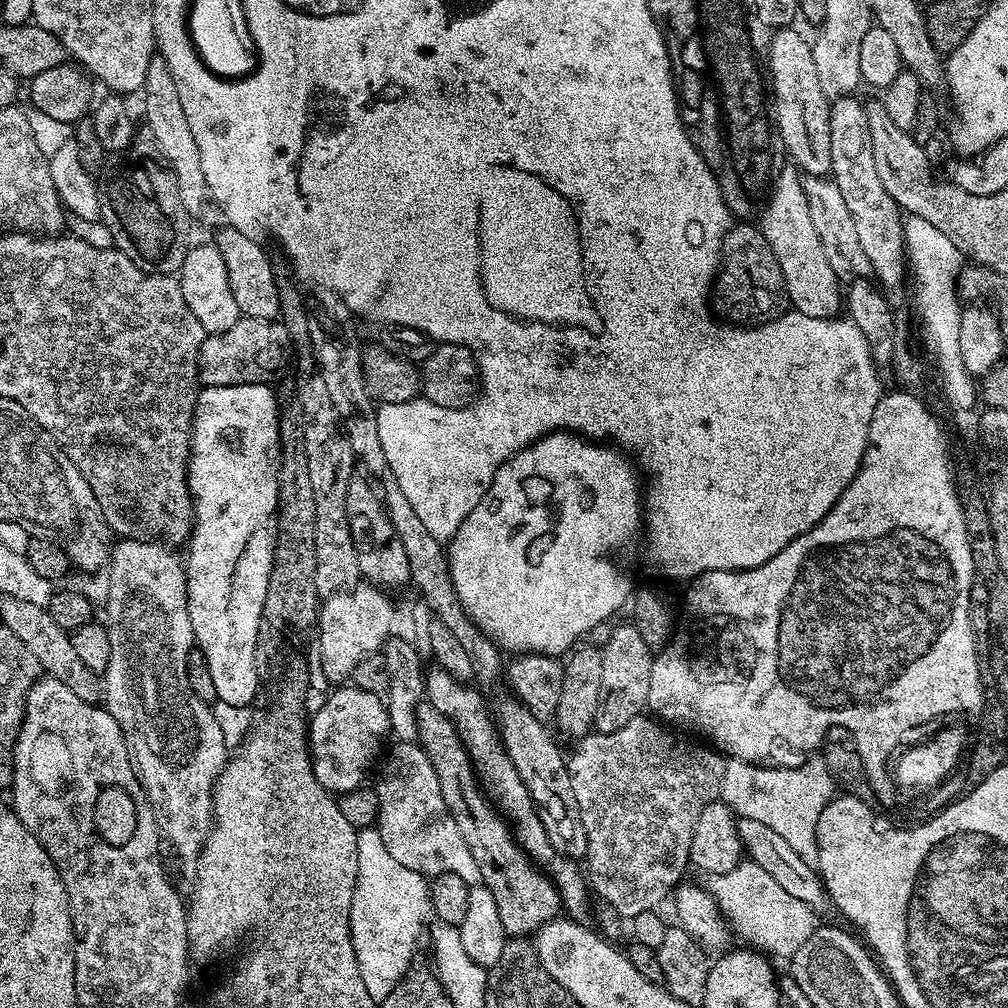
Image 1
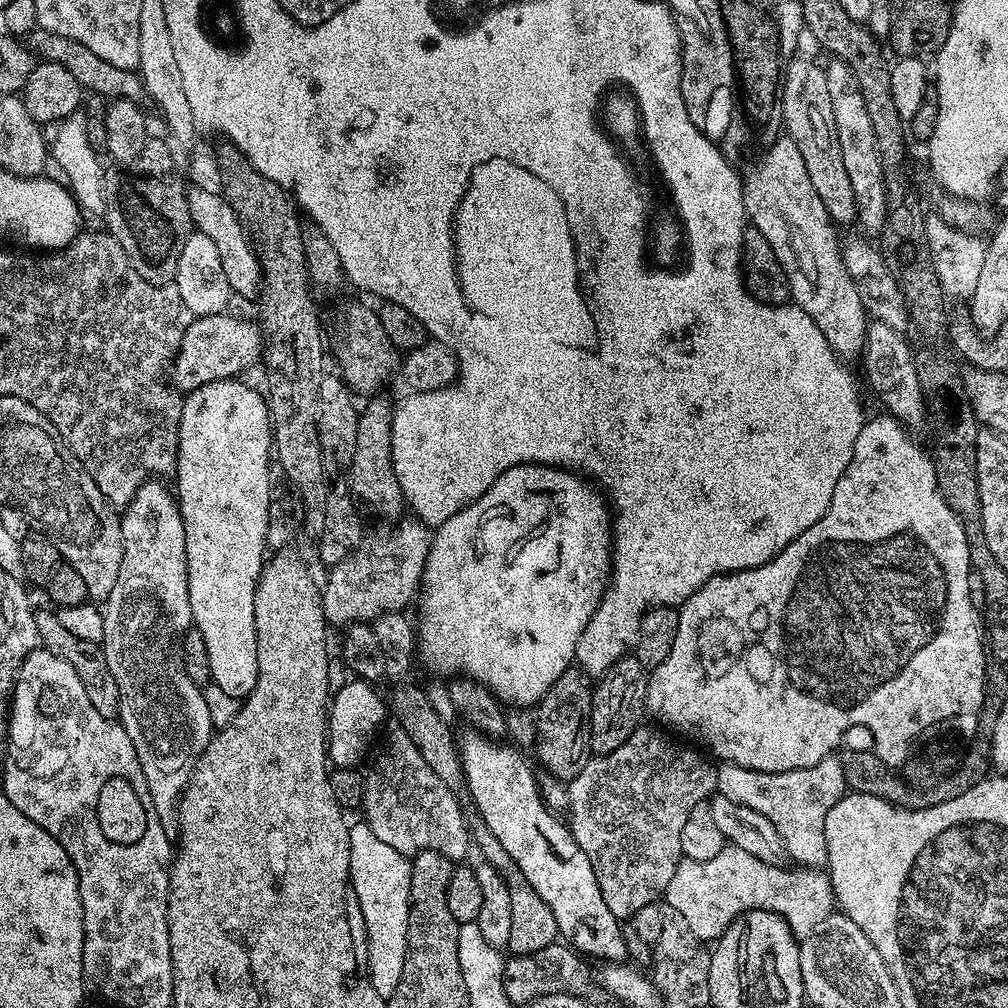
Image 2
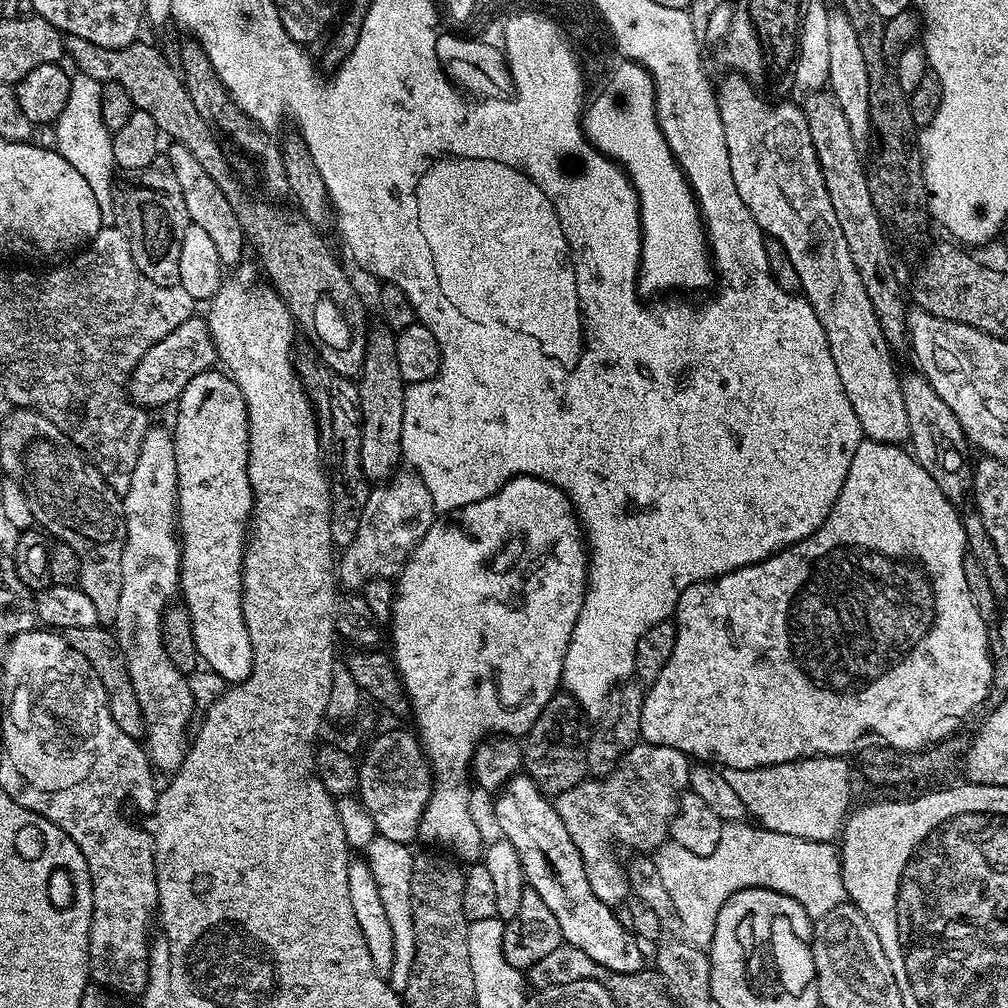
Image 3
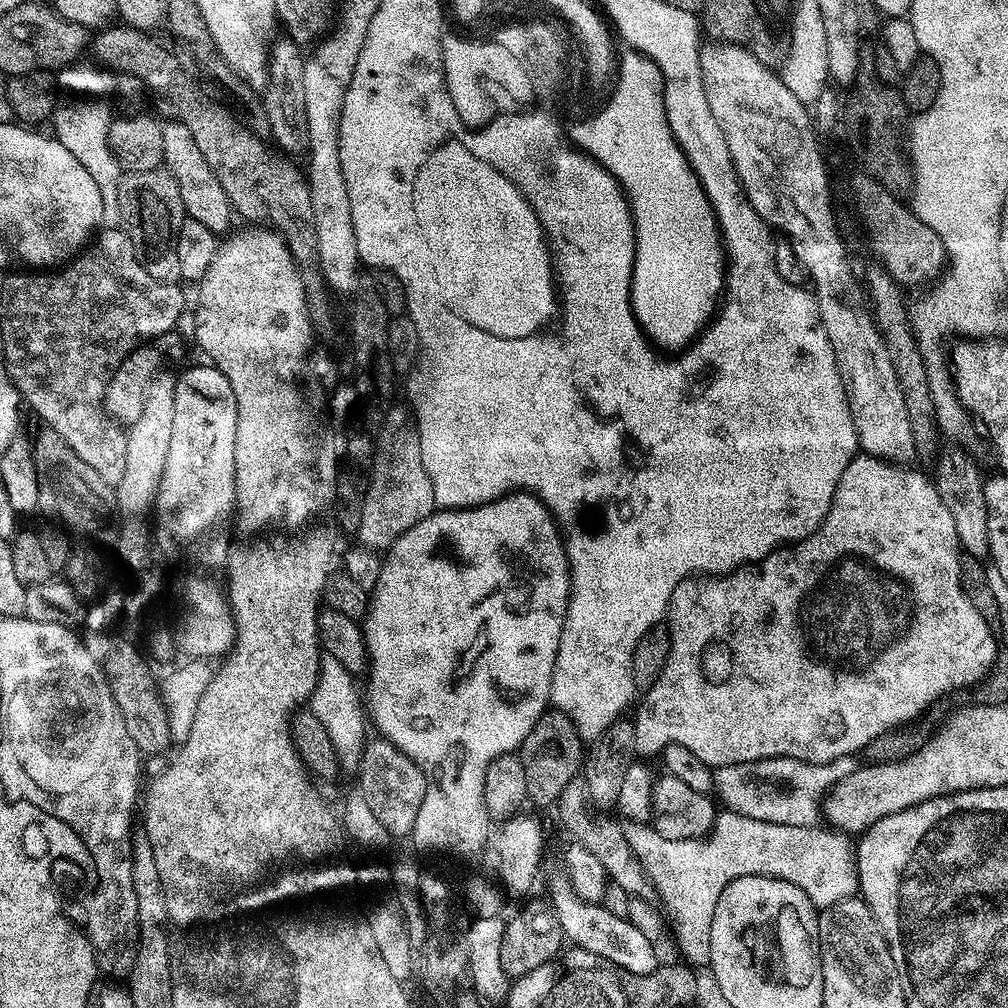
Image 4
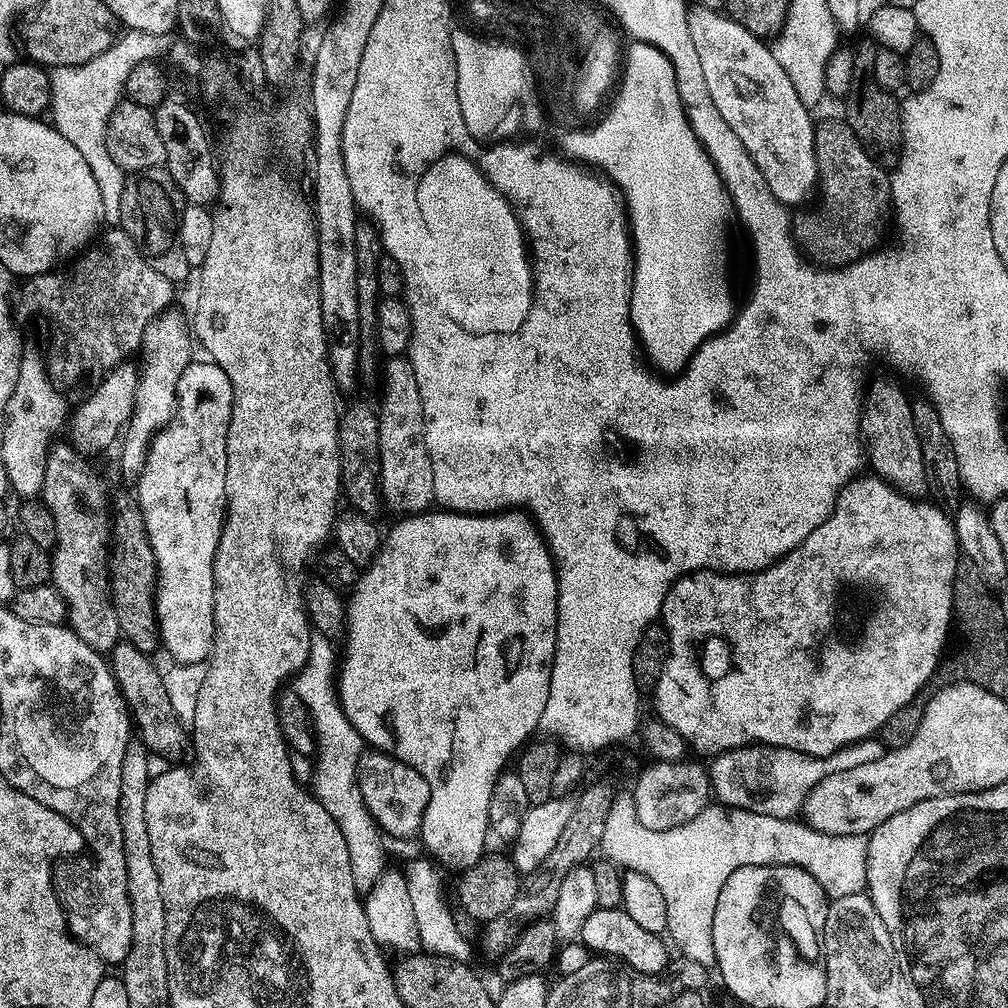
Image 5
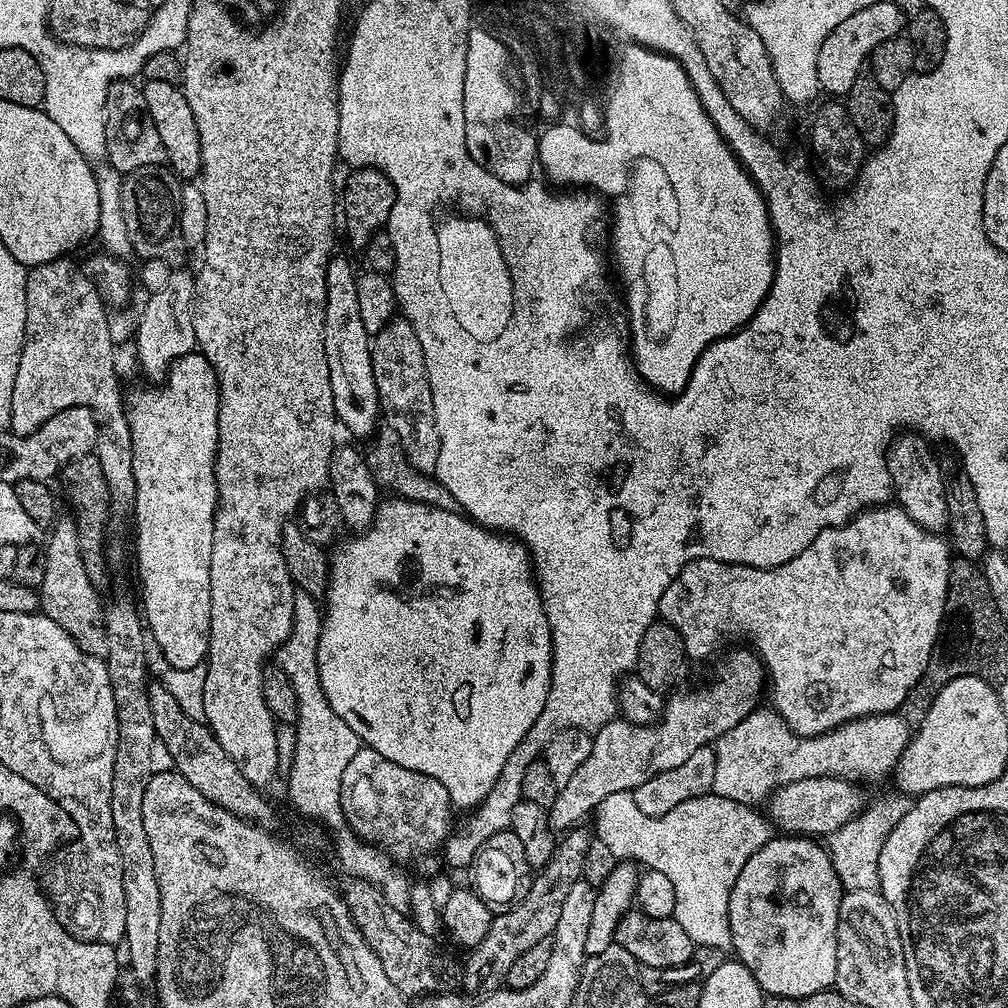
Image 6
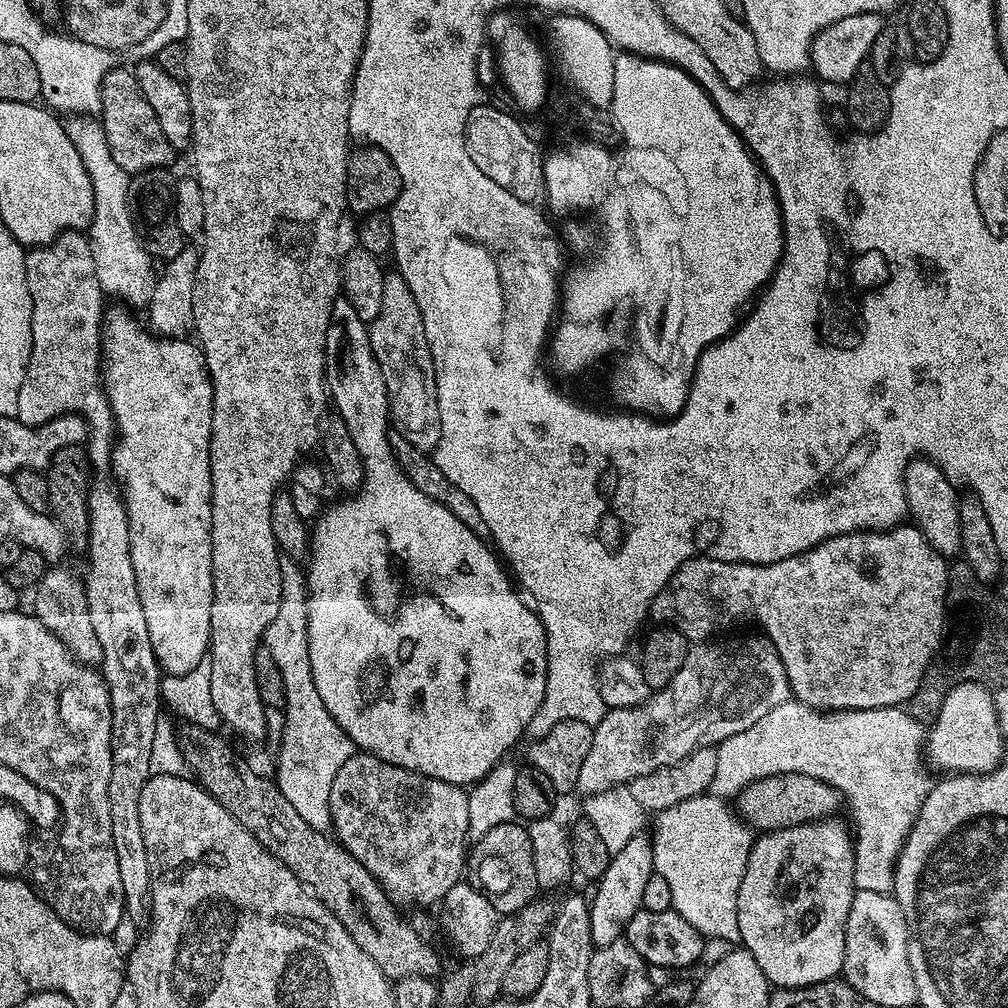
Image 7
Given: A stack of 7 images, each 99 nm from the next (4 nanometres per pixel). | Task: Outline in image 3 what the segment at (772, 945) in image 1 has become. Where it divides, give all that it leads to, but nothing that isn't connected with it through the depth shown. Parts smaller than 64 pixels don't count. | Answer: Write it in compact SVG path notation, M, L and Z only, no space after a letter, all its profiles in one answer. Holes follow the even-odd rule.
M752 822L725 823L718 846L709 856L693 854L685 847L668 842L657 849L654 859L658 874L662 874L662 883L681 917L686 938L701 950L711 949L718 910L726 898L743 888L775 888L797 900L813 918L825 916L846 900L840 853L835 843L778 834Z

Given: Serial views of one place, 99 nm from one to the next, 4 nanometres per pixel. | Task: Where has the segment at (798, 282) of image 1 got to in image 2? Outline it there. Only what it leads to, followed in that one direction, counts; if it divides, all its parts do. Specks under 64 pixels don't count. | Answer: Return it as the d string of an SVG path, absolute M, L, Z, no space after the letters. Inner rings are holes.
M786 134L773 139L768 148L742 176L744 186L744 211L751 227L757 228L770 242L774 254L778 254L778 262L782 262L782 270L786 270L786 278L792 287L791 303L806 310L810 314L812 324L822 330L826 342L845 361L852 360L864 351L864 335L870 323L870 317L862 306L862 298L858 298L858 290L850 278L844 265L841 237L836 237L837 225L828 218L828 211L814 191L810 183L810 174L806 174L806 162L802 162L802 154L798 146Z

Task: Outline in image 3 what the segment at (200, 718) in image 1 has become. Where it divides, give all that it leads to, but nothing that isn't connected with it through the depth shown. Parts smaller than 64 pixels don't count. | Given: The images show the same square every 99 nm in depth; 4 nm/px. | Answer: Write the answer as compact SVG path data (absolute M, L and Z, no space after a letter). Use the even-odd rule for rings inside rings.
M149 427L146 438L142 438L142 446L138 454L138 462L134 462L134 474L130 474L130 490L122 494L122 503L124 505L124 525L126 526L126 546L122 550L122 594L118 594L118 614L114 621L114 635L116 637L116 646L120 649L120 654L124 658L124 665L128 671L128 681L132 684L132 689L136 695L136 701L140 706L140 712L144 715L144 735L146 741L146 751L153 769L160 768L167 774L175 774L182 766L184 756L188 752L190 743L190 728L188 732L188 723L192 720L192 711L197 711L198 705L190 694L188 685L188 676L170 662L170 654L166 654L164 649L164 629L166 627L166 612L164 616L164 607L172 600L172 595L177 595L180 586L180 541L178 539L178 509L176 506L176 441L173 433L164 428Z

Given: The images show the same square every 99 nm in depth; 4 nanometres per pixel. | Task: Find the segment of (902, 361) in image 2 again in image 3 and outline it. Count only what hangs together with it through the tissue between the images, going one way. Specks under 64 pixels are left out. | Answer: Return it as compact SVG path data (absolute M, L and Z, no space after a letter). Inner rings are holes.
M904 376L899 383L908 419L908 440L912 455L931 474L934 482L938 482L946 499L954 505L963 505L964 496L966 500L972 490L973 465L970 462L968 464L968 437L960 428L954 410L950 410L950 406L946 406L946 402L934 394L925 376Z

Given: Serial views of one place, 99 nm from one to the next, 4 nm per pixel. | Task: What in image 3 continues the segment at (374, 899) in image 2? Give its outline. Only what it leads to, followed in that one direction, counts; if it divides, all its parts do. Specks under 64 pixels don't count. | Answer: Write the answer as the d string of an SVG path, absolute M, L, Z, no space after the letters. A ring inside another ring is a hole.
M376 834L368 844L366 861L370 873L377 883L382 906L393 931L393 964L390 983L397 994L403 993L408 976L412 972L412 955L416 952L416 939L412 933L412 911L410 910L410 874L412 873L413 849L402 842L390 842L390 838Z

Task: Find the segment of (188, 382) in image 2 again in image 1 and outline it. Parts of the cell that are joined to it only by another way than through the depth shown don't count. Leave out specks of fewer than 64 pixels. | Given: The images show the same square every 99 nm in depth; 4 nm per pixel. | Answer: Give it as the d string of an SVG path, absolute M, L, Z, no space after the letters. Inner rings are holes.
M241 316L230 330L205 335L200 351L199 383L210 386L238 386L239 384L268 384L288 364L290 341L288 331L279 319Z

